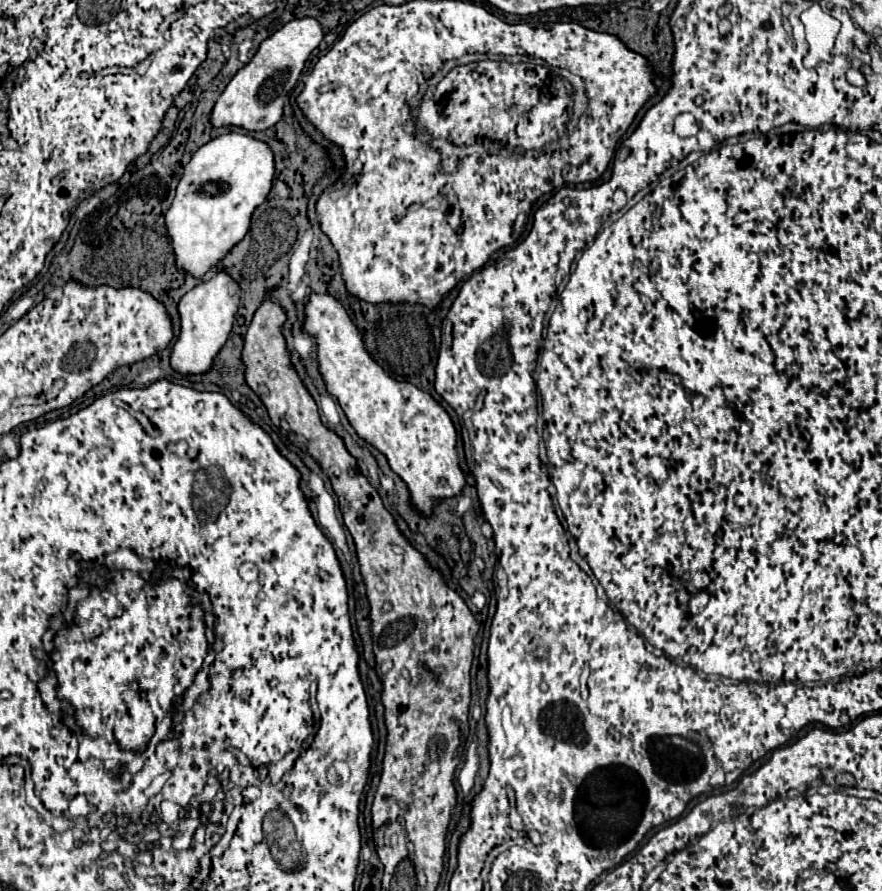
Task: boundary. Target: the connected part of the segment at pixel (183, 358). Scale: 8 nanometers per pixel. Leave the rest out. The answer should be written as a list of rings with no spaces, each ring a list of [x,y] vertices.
[[[219,271],[213,279],[185,293],[185,297],[177,305],[181,329],[175,345],[171,347],[169,357],[173,371],[181,375],[203,375],[211,371],[213,359],[217,357],[217,353],[221,351],[231,333],[237,307],[239,307],[239,285],[223,271]]]

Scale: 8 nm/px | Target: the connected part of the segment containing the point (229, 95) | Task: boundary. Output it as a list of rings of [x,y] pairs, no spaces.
[[[311,17],[293,19],[271,37],[267,37],[259,45],[255,57],[247,65],[243,65],[227,83],[225,91],[221,93],[211,111],[211,125],[239,127],[245,131],[265,131],[273,127],[283,115],[283,103],[289,91],[297,85],[307,57],[321,43],[321,39],[321,25]]]

